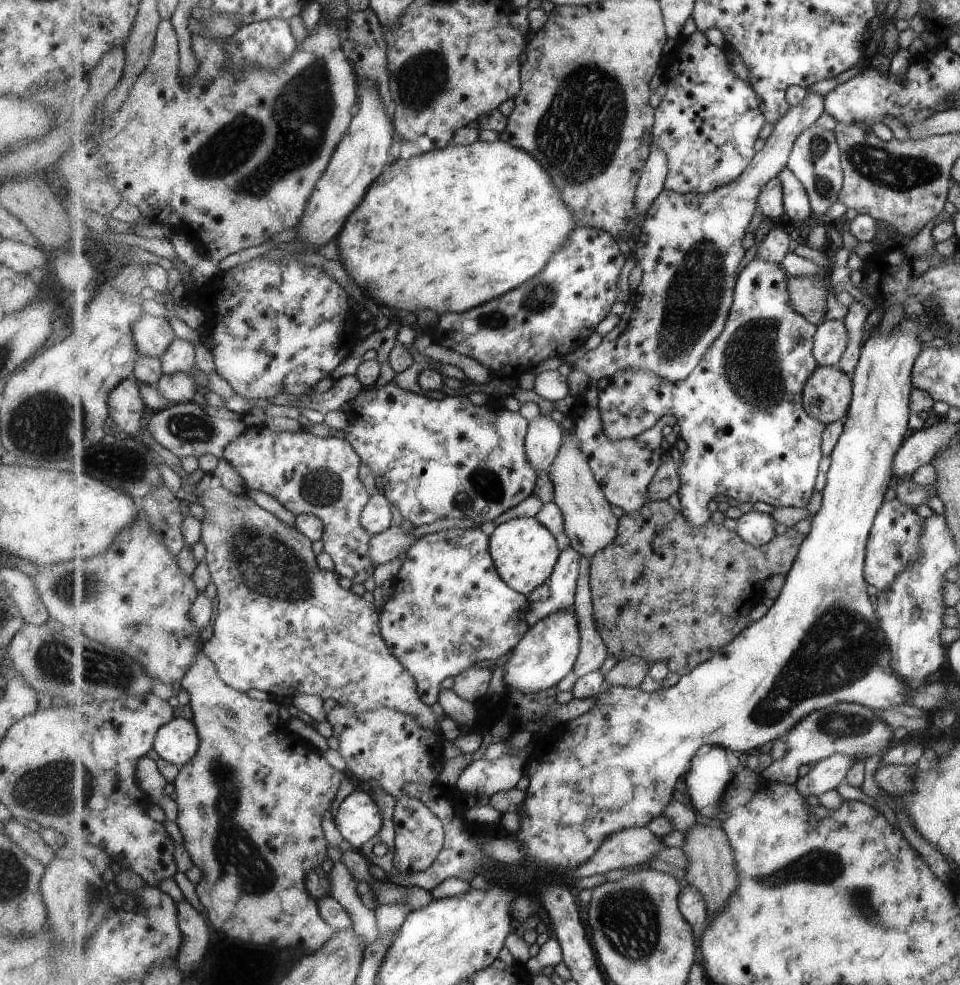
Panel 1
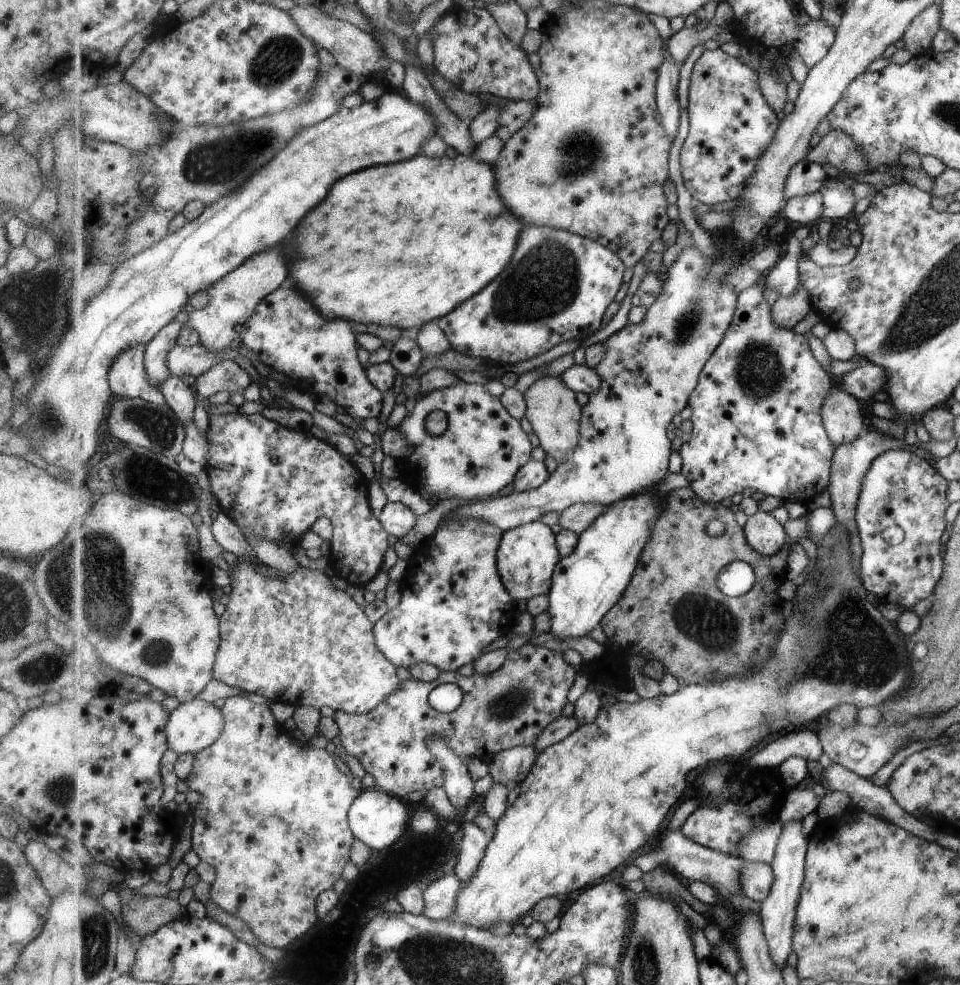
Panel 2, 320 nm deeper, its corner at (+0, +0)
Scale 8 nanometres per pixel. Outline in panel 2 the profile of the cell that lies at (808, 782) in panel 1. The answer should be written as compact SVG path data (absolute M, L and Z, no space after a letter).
M802 821L789 823L784 826L778 845L776 857L771 865L776 879L773 883L770 895L762 901L760 917L764 922L764 933L770 946L773 960L779 968L787 962L793 949L793 937L795 934L795 921L797 909L802 899L802 888L806 877L806 854L808 853L809 838L802 831Z

